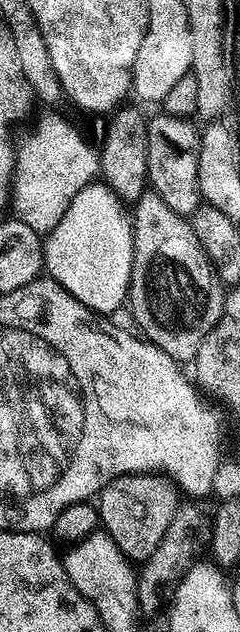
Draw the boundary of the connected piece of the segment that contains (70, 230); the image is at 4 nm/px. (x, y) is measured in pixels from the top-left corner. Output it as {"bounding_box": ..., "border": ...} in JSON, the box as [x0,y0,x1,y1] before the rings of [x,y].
{"bounding_box":[43,184,133,315],"border":[[[87,184],[43,241],[44,272],[98,315],[113,315],[126,304],[133,270],[133,226],[108,185]]]}

